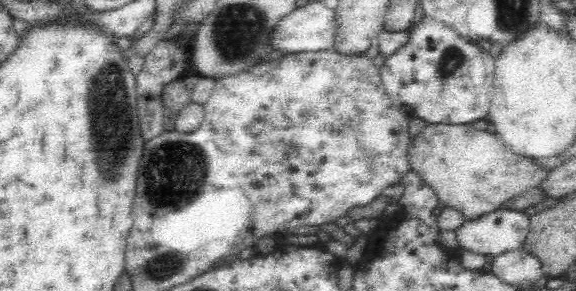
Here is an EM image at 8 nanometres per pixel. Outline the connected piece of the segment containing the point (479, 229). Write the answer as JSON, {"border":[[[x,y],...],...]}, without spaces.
{"border":[[[501,208],[491,213],[485,213],[479,219],[473,219],[467,223],[463,222],[461,226],[455,229],[459,247],[473,253],[479,253],[479,255],[493,256],[493,258],[502,255],[505,251],[520,249],[523,247],[529,231],[531,231],[529,217],[529,214],[522,211]]]}

